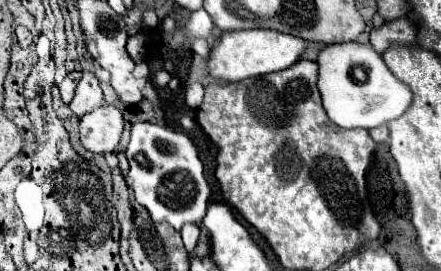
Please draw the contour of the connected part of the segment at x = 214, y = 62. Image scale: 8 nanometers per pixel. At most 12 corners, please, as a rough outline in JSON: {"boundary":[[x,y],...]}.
{"boundary":[[226,31],[208,55],[212,79],[242,81],[300,59],[300,37]]}

